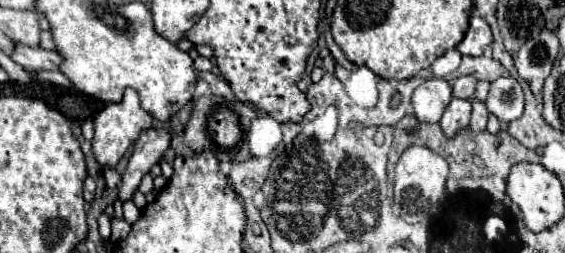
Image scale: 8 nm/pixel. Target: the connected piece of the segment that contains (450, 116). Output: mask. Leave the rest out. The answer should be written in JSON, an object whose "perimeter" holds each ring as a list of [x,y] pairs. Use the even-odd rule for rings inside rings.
{"perimeter":[[[453,98],[443,112],[439,126],[447,138],[453,138],[459,130],[469,126],[469,116],[471,116],[471,100]]]}

